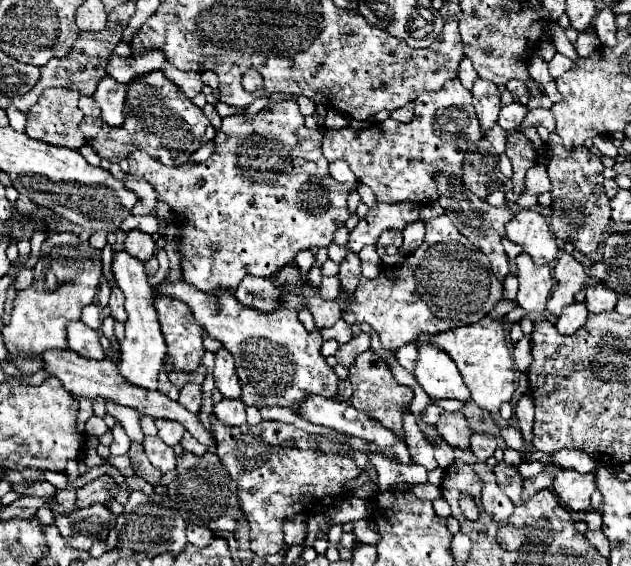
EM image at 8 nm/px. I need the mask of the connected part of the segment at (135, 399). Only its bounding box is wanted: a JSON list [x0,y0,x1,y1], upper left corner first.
[44,349,216,449]

